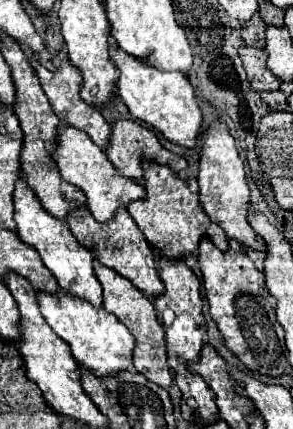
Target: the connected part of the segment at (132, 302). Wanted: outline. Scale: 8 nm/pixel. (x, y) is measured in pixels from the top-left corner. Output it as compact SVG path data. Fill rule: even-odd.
M97 258L93 260L95 266L95 274L97 280L103 286L103 308L111 314L115 314L133 334L135 338L135 358L133 364L137 368L137 372L141 372L143 376L147 376L151 382L169 388L173 378L171 378L171 370L167 364L167 352L165 352L165 332L163 326L157 322L155 310L151 300L145 294L139 294L139 290L133 286L133 282L129 282L127 278L123 278L121 274L117 274L115 270L103 266L101 262L97 262Z

